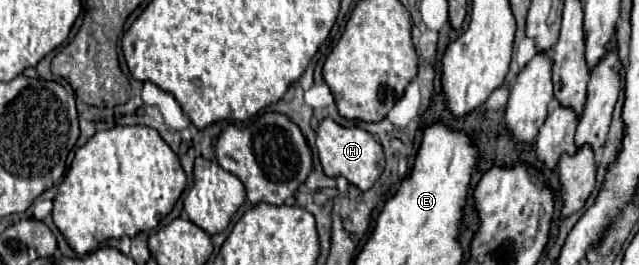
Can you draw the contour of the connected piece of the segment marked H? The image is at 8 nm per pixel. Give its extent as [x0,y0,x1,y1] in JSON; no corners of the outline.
[317,118,385,190]

